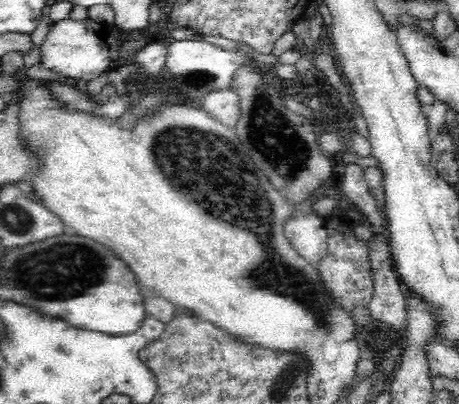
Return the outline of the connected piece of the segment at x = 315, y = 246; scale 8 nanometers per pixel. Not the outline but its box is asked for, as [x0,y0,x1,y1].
[284,214,328,265]

